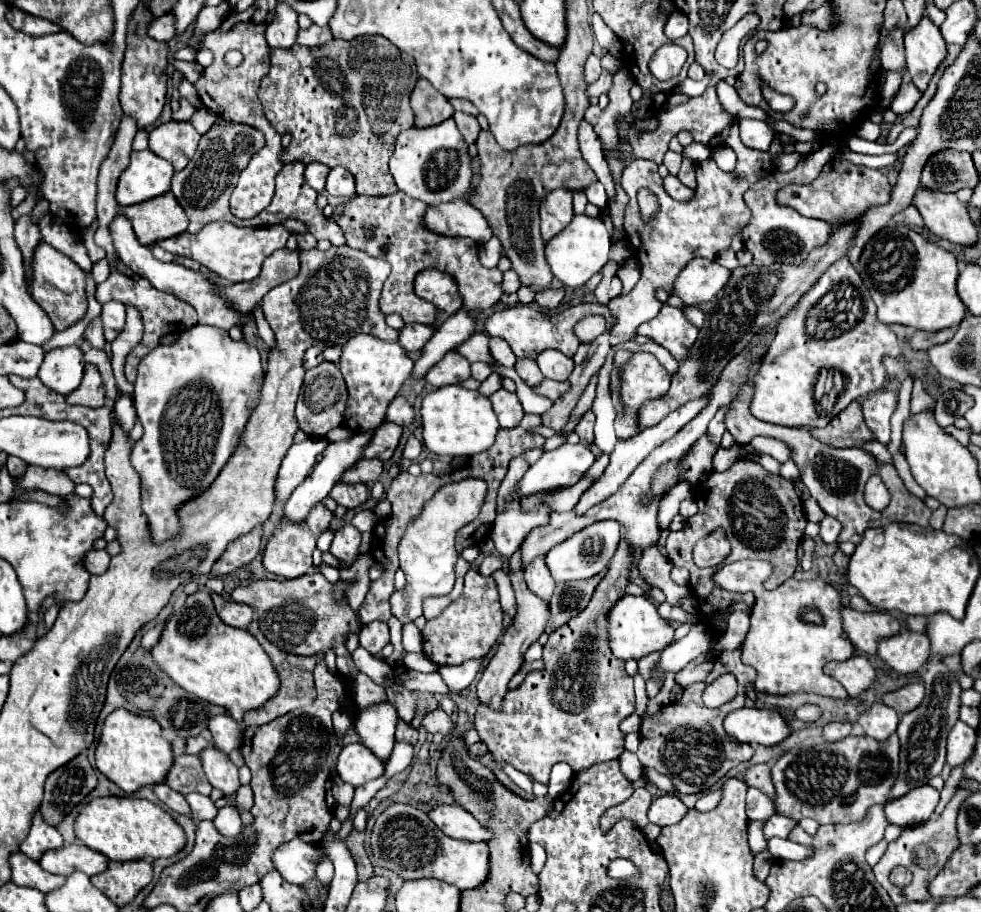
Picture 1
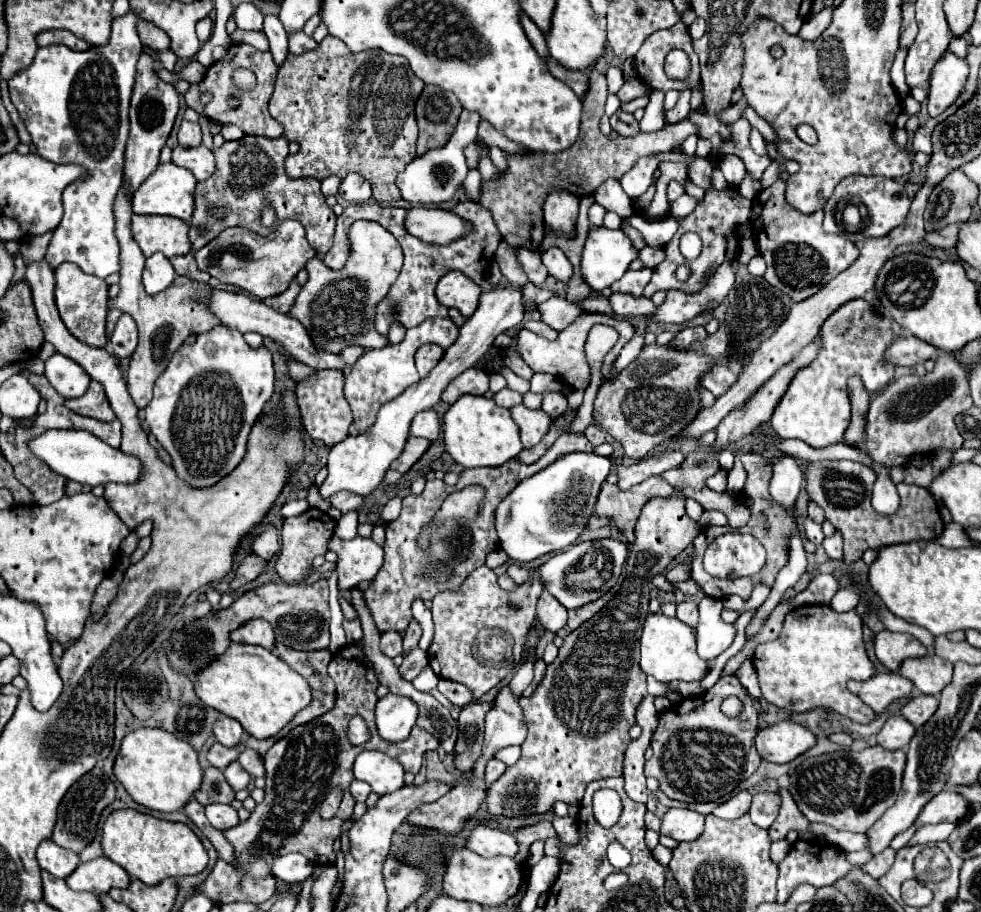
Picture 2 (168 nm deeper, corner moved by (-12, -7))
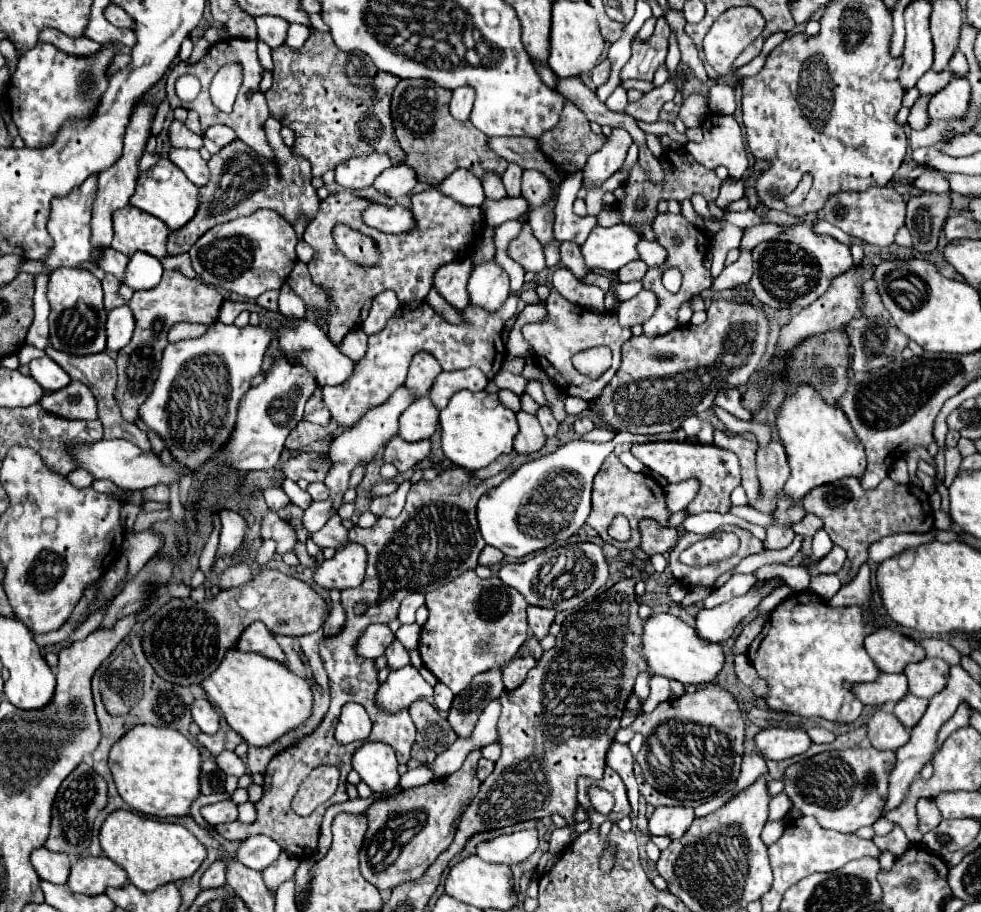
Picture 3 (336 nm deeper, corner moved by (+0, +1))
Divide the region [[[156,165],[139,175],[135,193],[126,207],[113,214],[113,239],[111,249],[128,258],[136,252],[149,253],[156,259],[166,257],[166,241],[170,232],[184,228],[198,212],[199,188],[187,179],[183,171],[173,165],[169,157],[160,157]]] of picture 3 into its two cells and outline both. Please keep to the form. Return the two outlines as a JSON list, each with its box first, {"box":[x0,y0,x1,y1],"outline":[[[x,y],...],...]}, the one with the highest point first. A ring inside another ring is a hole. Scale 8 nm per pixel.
[{"box":[129,157,200,232],"outline":[[[160,157],[156,165],[139,175],[135,193],[129,204],[163,221],[170,232],[184,228],[198,212],[200,206],[199,188],[187,179],[183,171],[173,165],[169,157]]]},{"box":[111,204,170,259],"outline":[[[128,204],[113,214],[111,249],[128,258],[136,252],[149,253],[156,259],[166,257],[170,229],[157,217]]]}]

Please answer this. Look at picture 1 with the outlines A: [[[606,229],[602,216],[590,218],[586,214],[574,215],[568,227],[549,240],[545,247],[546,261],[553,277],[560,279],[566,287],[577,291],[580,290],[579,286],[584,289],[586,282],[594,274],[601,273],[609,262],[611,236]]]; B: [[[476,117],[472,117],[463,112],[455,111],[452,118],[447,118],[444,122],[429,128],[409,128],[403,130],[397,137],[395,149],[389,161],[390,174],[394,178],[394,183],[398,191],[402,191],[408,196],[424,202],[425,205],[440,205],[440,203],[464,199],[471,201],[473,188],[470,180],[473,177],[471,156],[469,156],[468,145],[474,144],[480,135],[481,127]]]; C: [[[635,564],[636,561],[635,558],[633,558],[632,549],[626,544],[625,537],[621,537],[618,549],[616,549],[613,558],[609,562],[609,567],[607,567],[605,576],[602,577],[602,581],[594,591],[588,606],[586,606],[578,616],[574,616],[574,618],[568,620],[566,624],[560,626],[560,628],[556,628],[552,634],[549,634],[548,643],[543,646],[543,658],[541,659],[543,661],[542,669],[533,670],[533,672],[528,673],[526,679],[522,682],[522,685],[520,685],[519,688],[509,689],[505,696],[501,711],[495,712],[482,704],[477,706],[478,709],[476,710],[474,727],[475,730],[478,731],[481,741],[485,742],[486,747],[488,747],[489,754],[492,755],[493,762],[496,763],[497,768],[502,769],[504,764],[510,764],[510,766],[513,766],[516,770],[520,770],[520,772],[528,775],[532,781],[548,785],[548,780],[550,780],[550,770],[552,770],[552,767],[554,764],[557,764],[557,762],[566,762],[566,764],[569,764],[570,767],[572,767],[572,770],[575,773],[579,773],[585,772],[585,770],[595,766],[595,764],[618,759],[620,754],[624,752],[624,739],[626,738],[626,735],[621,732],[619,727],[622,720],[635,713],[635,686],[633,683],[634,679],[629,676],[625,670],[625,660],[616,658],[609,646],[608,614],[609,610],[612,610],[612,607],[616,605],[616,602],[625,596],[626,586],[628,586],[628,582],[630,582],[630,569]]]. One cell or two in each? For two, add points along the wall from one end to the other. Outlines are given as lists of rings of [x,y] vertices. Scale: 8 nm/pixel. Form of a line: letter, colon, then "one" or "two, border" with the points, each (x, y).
A: one
B: two, border (453, 117), (456, 127), (467, 145)
C: one

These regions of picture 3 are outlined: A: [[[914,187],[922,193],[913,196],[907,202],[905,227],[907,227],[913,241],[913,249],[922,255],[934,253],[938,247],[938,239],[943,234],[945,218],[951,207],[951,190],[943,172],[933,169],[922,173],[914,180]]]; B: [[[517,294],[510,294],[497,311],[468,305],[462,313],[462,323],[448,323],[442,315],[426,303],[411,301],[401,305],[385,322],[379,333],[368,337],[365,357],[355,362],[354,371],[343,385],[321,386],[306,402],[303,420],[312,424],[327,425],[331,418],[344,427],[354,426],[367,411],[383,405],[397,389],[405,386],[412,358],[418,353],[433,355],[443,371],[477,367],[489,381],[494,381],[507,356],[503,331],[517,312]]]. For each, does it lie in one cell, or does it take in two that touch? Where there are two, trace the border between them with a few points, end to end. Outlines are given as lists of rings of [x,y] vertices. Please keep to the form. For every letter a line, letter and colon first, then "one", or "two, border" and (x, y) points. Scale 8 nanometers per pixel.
A: two, border (949, 190), (944, 192), (922, 192)
B: two, border (320, 387), (320, 400), (331, 417)

